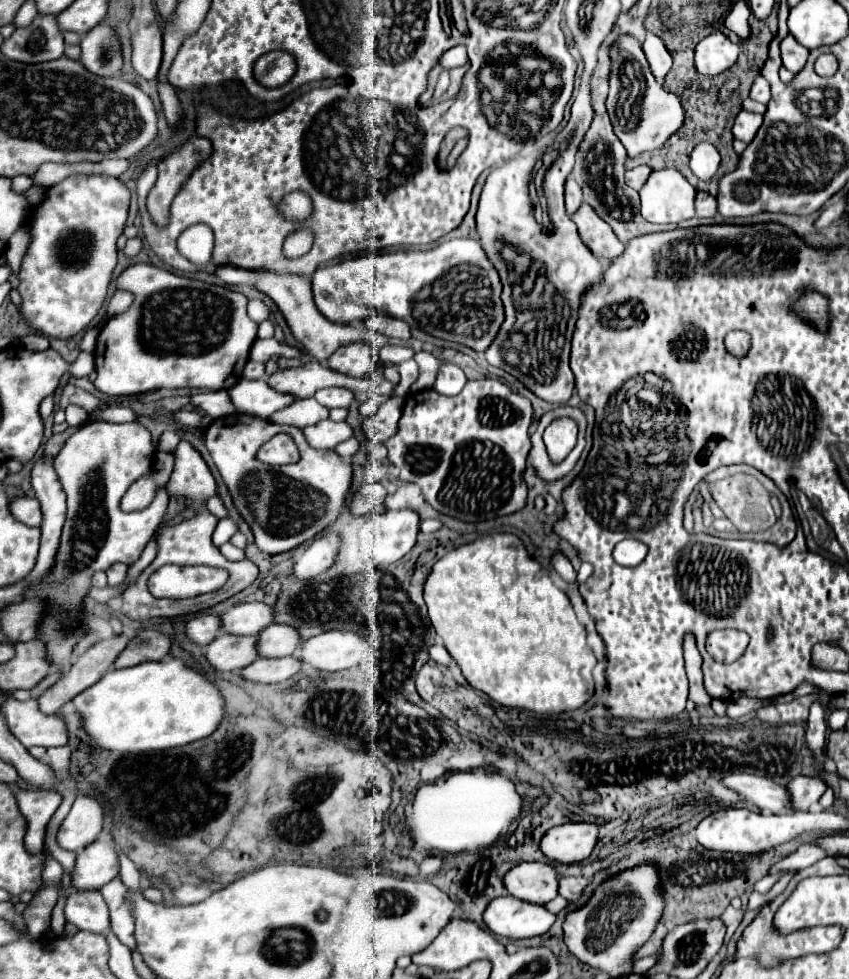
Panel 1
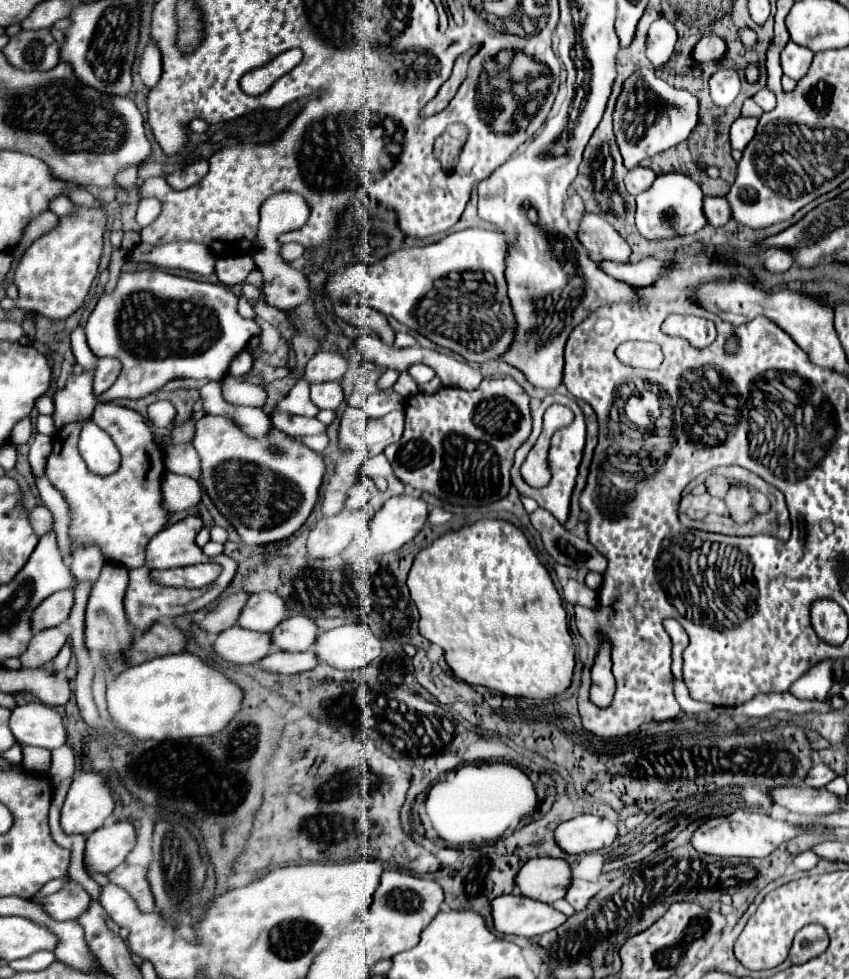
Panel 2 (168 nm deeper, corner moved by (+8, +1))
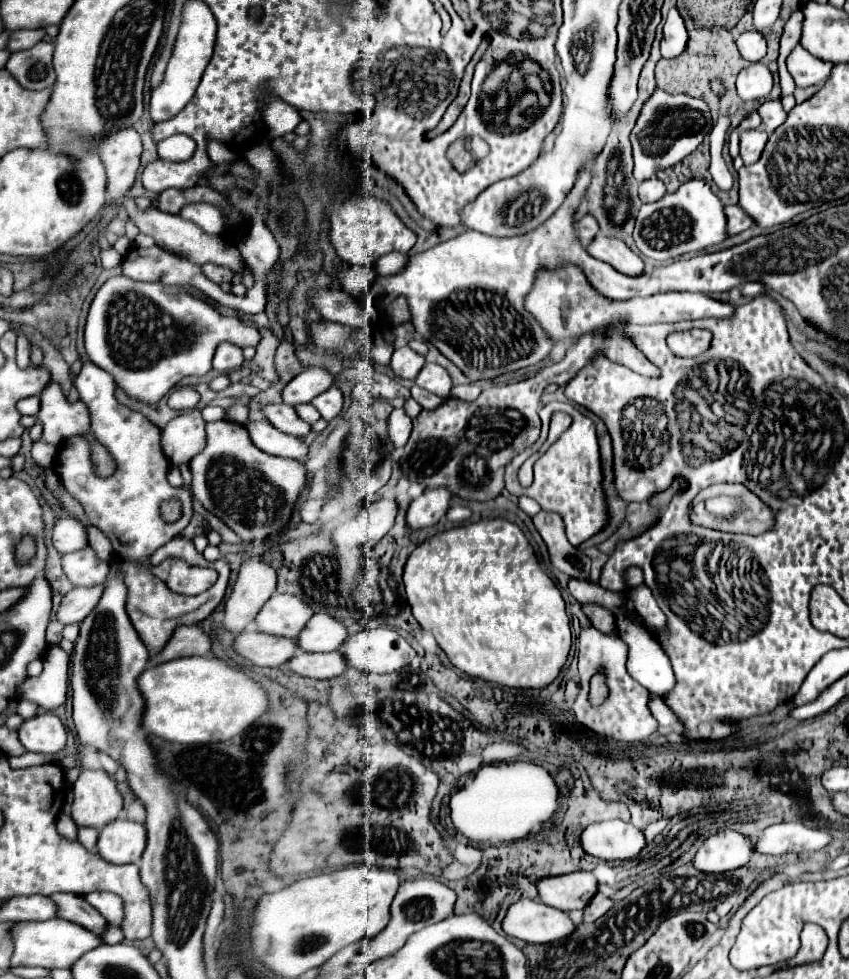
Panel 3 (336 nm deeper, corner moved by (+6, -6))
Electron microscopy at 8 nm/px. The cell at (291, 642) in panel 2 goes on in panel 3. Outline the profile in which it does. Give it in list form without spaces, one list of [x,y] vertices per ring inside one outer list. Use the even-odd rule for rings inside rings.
[[[319,612],[301,630],[297,644],[305,652],[333,652],[343,646],[347,636],[347,628],[341,620]]]

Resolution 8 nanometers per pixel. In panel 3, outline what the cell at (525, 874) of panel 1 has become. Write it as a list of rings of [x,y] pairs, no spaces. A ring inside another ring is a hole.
[[[571,872],[563,876],[543,878],[537,884],[543,904],[563,912],[583,910],[597,894],[597,878],[591,872]]]

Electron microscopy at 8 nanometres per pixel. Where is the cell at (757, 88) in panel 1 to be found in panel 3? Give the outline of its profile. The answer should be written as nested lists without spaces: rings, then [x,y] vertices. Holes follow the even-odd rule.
[[[765,100],[759,106],[759,116],[763,118],[763,130],[767,134],[771,134],[775,128],[779,128],[787,116],[787,112],[781,106],[781,100]]]

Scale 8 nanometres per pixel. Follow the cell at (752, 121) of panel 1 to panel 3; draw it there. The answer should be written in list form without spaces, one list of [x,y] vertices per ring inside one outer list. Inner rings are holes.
[[[763,128],[741,132],[741,158],[745,164],[755,164],[767,144],[769,134]]]

